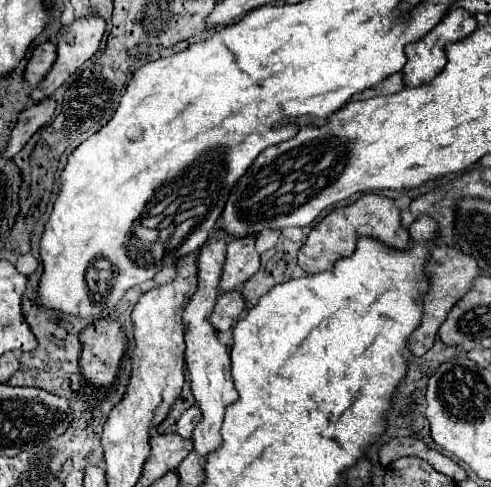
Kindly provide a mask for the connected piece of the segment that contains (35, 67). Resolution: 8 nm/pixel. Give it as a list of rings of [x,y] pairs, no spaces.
[[[41,43],[41,45],[37,45],[33,49],[33,53],[31,53],[31,59],[29,59],[25,71],[23,71],[23,79],[31,87],[35,87],[47,75],[47,71],[51,69],[55,57],[57,57],[57,47],[53,43]]]

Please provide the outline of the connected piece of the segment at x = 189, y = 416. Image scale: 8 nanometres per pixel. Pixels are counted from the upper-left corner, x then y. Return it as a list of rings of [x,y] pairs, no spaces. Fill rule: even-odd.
[[[191,405],[191,407],[185,409],[183,415],[179,417],[179,421],[177,421],[177,433],[179,433],[181,437],[189,439],[191,433],[193,433],[193,429],[195,429],[195,425],[197,425],[199,421],[201,421],[201,409],[199,409],[197,405]]]

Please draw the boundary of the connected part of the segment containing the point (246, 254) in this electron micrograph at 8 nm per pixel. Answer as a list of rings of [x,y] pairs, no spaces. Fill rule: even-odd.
[[[255,237],[245,239],[229,239],[227,253],[225,253],[225,269],[221,271],[221,287],[219,293],[229,293],[239,289],[239,283],[245,283],[249,277],[253,277],[259,269],[259,253],[255,251]]]

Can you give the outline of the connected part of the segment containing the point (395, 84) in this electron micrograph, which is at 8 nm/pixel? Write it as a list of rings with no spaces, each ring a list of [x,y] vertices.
[[[393,73],[393,75],[385,77],[379,85],[375,85],[375,87],[373,87],[375,95],[389,95],[389,93],[397,93],[399,89],[403,89],[401,73]]]

